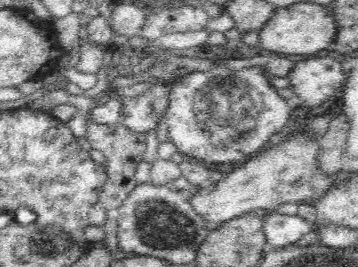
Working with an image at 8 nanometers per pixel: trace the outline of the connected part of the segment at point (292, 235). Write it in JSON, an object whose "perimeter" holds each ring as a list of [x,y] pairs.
{"perimeter":[[[277,212],[263,217],[262,231],[267,248],[282,249],[297,243],[312,230],[312,225],[299,215],[286,215]]]}

